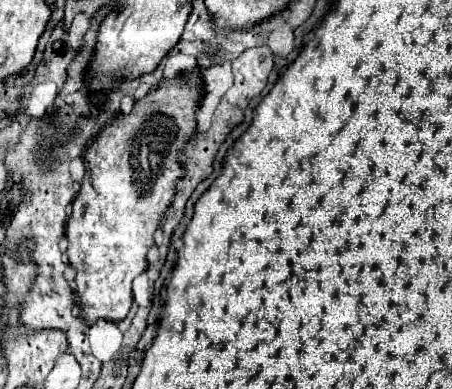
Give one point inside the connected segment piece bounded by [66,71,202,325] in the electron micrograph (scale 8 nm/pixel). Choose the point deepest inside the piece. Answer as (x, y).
(130, 169)

